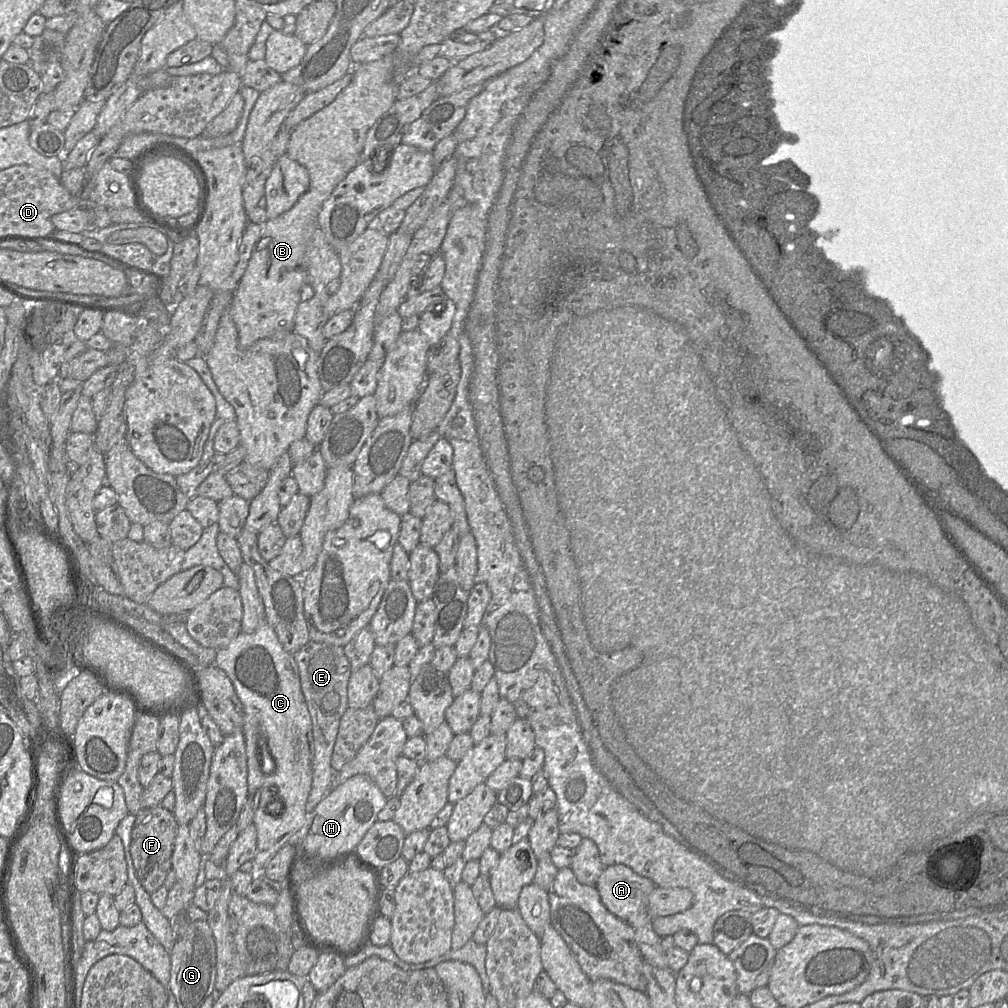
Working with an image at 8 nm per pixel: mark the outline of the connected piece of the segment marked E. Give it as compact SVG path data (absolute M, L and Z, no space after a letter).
M310 640L293 653L297 664L301 690L305 697L313 725L313 780L305 810L310 814L333 787L334 771L331 758L339 731L340 720L348 709L348 682L352 670L344 647Z

